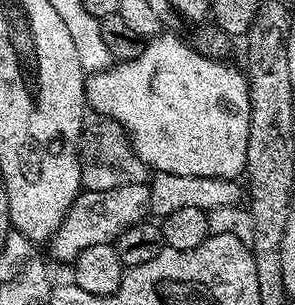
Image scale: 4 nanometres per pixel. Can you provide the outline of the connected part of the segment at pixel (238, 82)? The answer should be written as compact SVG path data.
M154 35L139 57L90 74L85 84L85 102L98 111L98 116L114 119L125 128L131 136L133 152L154 172L236 180L247 161L249 82L240 70L237 72L227 64L200 55L177 35Z

